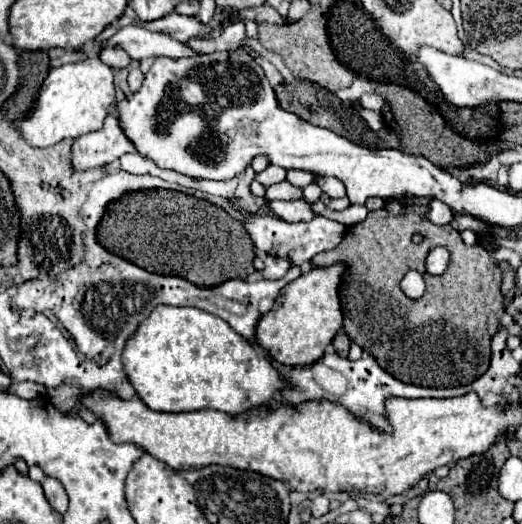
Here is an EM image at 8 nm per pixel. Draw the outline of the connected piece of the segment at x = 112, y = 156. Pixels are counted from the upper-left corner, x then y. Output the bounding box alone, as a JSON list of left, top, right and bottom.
[71,114,135,170]

